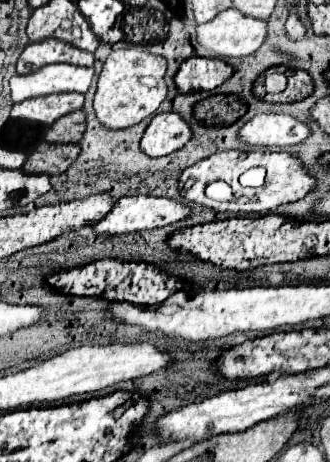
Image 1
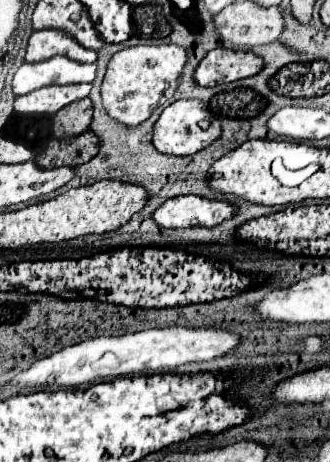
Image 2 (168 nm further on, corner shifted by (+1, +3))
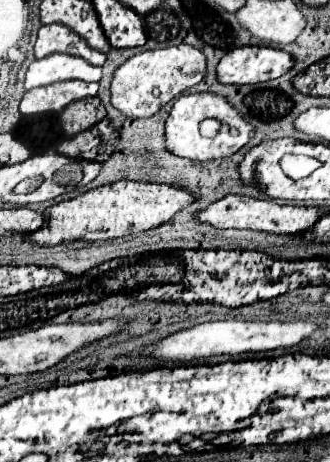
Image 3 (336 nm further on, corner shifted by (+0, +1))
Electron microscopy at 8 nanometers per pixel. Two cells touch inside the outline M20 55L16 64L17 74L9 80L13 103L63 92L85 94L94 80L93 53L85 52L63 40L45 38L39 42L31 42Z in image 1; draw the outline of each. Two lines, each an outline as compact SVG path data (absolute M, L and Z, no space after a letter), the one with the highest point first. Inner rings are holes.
M55 38L31 42L20 55L16 64L17 74L30 74L53 63L92 67L94 61L93 53Z
M66 63L48 64L30 74L14 74L9 80L13 103L23 102L36 96L63 92L85 94L94 76L93 67Z

